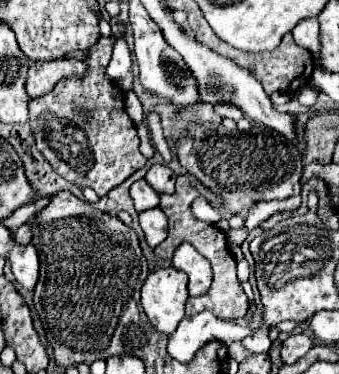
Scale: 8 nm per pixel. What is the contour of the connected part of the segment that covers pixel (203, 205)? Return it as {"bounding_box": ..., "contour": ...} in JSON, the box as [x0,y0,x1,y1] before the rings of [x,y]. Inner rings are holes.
{"bounding_box":[191,198,222,224],"contour":[[[202,198],[196,199],[191,206],[192,214],[202,221],[216,224],[222,217],[206,200]]]}

